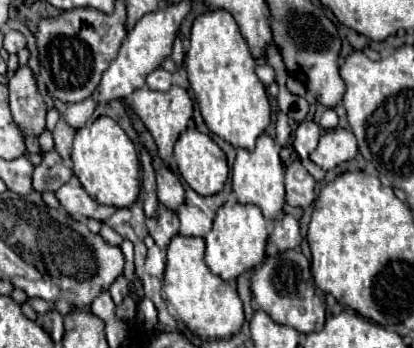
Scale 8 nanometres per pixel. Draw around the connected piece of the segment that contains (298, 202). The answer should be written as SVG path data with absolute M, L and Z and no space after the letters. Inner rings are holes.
M294 161L286 167L286 203L292 207L310 207L314 201L314 179L302 167L300 161Z

